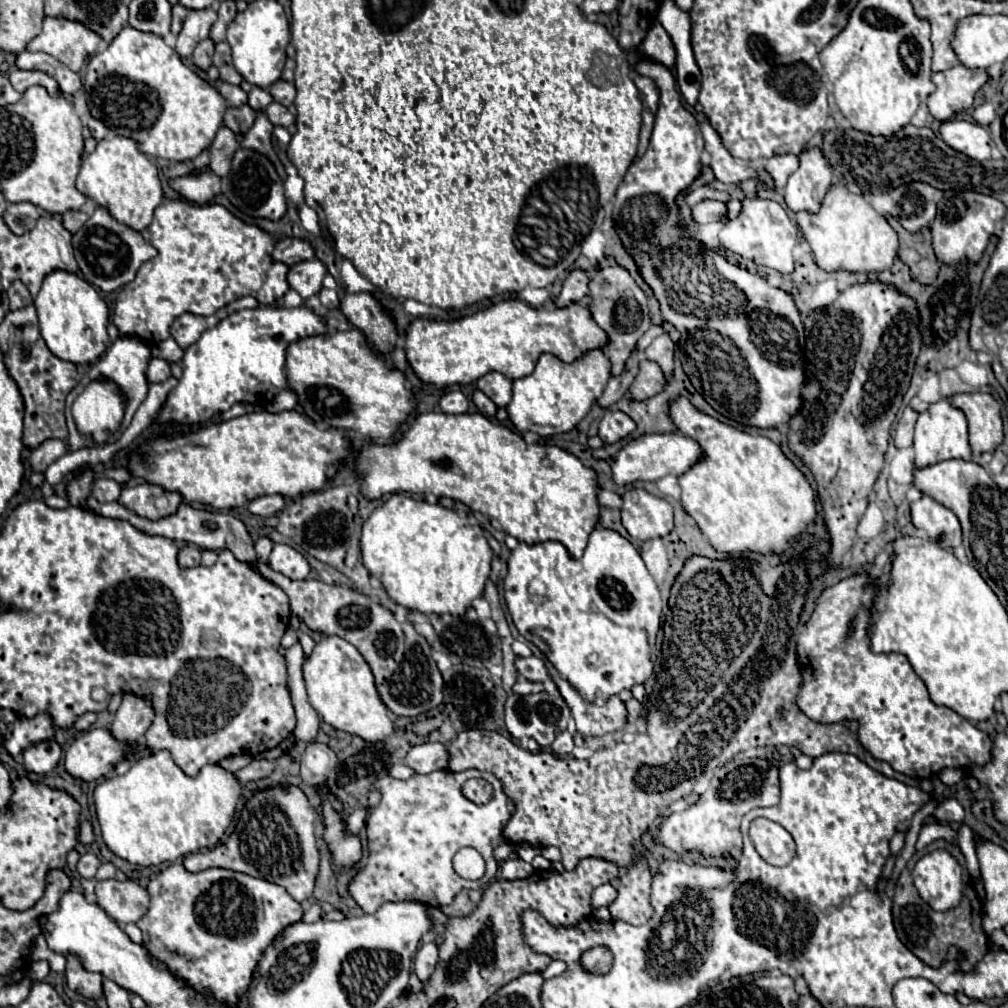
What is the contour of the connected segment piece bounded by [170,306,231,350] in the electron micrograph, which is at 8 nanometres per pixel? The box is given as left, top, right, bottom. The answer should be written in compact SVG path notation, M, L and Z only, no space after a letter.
M226 306L222 310L218 310L216 314L212 316L196 316L196 314L190 314L190 312L184 312L180 314L172 326L170 326L170 336L176 340L176 344L180 348L188 348L190 344L194 344L200 334L212 326L216 326L220 320L224 320L228 314L230 314L231 307Z

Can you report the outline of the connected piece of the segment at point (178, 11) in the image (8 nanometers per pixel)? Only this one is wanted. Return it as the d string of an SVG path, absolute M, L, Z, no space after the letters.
M176 4L176 6L172 8L172 34L174 34L174 36L180 32L182 22L186 20L186 16L188 16L188 10L186 10L184 6Z

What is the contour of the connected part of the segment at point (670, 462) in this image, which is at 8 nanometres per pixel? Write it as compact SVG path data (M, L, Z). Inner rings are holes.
M668 432L668 434L644 434L640 438L630 440L626 446L622 446L612 456L612 480L616 486L628 486L636 480L660 480L668 474L680 476L684 474L694 462L702 458L702 448L692 438L686 438L680 432Z

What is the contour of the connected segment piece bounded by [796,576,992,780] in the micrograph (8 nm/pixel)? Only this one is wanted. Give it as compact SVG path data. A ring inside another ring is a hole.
M850 576L822 592L816 610L804 632L798 634L798 664L804 684L798 694L800 710L822 724L858 720L859 741L878 760L888 762L896 772L912 778L932 778L944 768L984 766L992 754L992 740L974 724L946 706L936 706L926 690L926 684L916 676L910 662L902 654L874 654L868 640L868 610L872 606L874 588L866 588L866 576ZM854 624L854 634L848 636L848 626Z

